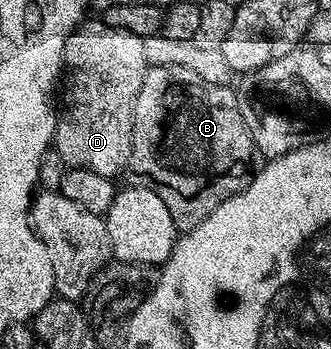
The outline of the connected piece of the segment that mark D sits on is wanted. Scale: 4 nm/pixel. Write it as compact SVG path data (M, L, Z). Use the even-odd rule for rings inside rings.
M103 22L87 24L68 37L68 46L64 50L64 68L67 75L62 80L64 105L61 103L58 108L54 150L63 158L68 168L81 168L94 174L116 178L128 166L132 149L134 102L138 98L138 90L142 90L142 78L148 73L150 65L146 62L143 36L111 28Z

